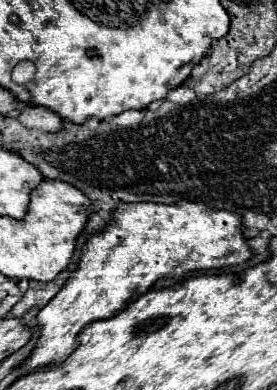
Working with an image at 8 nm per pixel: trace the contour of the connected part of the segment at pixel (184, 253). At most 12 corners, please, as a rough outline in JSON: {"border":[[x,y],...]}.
{"border":[[120,204],[42,308],[24,374],[164,276],[244,264],[242,218]]}

